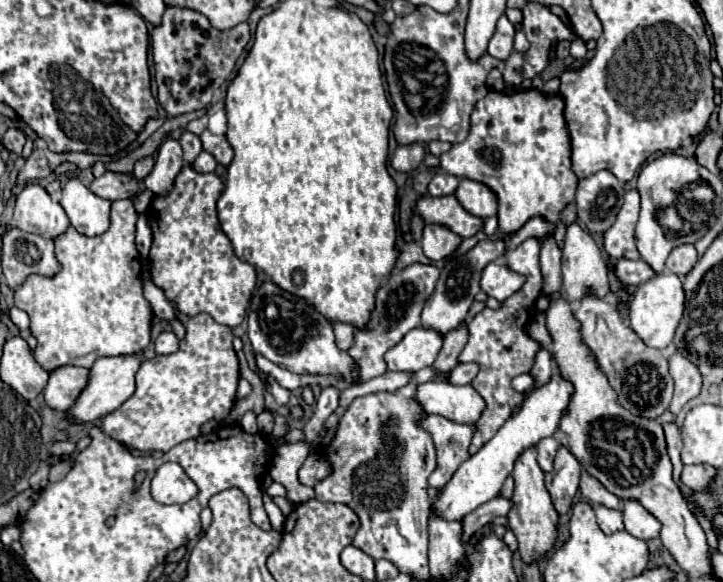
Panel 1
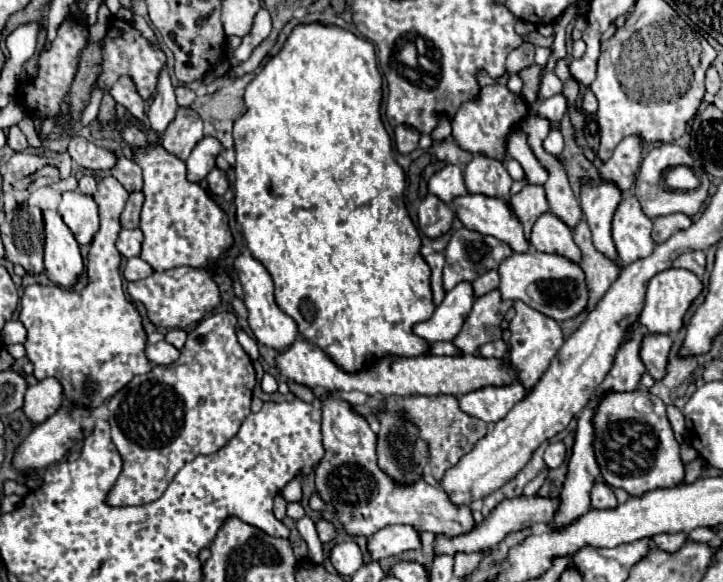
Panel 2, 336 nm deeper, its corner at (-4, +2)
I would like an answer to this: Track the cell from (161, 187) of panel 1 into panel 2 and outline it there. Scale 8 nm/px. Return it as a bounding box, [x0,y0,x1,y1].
[148,67,178,135]

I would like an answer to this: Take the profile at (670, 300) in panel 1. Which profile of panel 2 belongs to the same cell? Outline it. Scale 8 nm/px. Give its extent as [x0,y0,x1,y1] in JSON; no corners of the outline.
[638,269,702,335]

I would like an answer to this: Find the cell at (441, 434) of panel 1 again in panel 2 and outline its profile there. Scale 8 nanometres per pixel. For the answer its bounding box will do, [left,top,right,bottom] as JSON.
[510,301,564,391]

